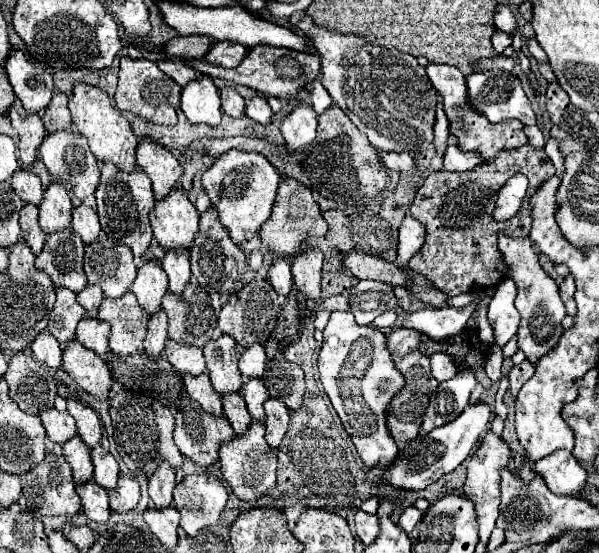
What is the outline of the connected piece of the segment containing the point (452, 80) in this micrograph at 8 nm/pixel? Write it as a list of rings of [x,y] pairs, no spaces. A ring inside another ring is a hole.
[[[429,62],[425,66],[425,70],[427,70],[431,84],[445,100],[445,114],[449,116],[449,122],[451,122],[449,130],[459,140],[459,146],[465,148],[465,152],[477,150],[477,152],[481,152],[481,156],[485,156],[485,160],[493,160],[493,156],[497,156],[499,150],[517,148],[527,142],[527,136],[523,134],[523,124],[519,120],[505,120],[505,122],[489,124],[489,120],[485,120],[483,116],[477,116],[477,112],[473,112],[473,108],[469,108],[469,102],[465,102],[465,92],[467,92],[465,76],[457,68]]]

